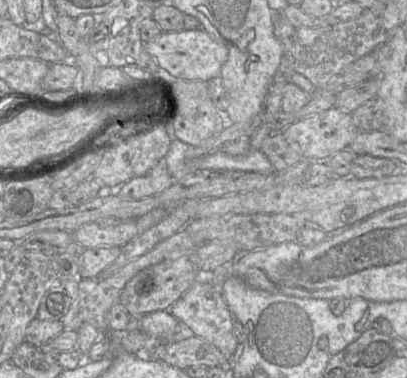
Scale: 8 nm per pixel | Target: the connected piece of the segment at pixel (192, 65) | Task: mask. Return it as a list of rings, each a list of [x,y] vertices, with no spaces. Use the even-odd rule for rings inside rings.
[[[200,30],[161,32],[145,42],[144,49],[156,60],[159,67],[173,78],[191,81],[208,82],[219,76],[228,56],[225,45],[216,42],[208,33]]]

